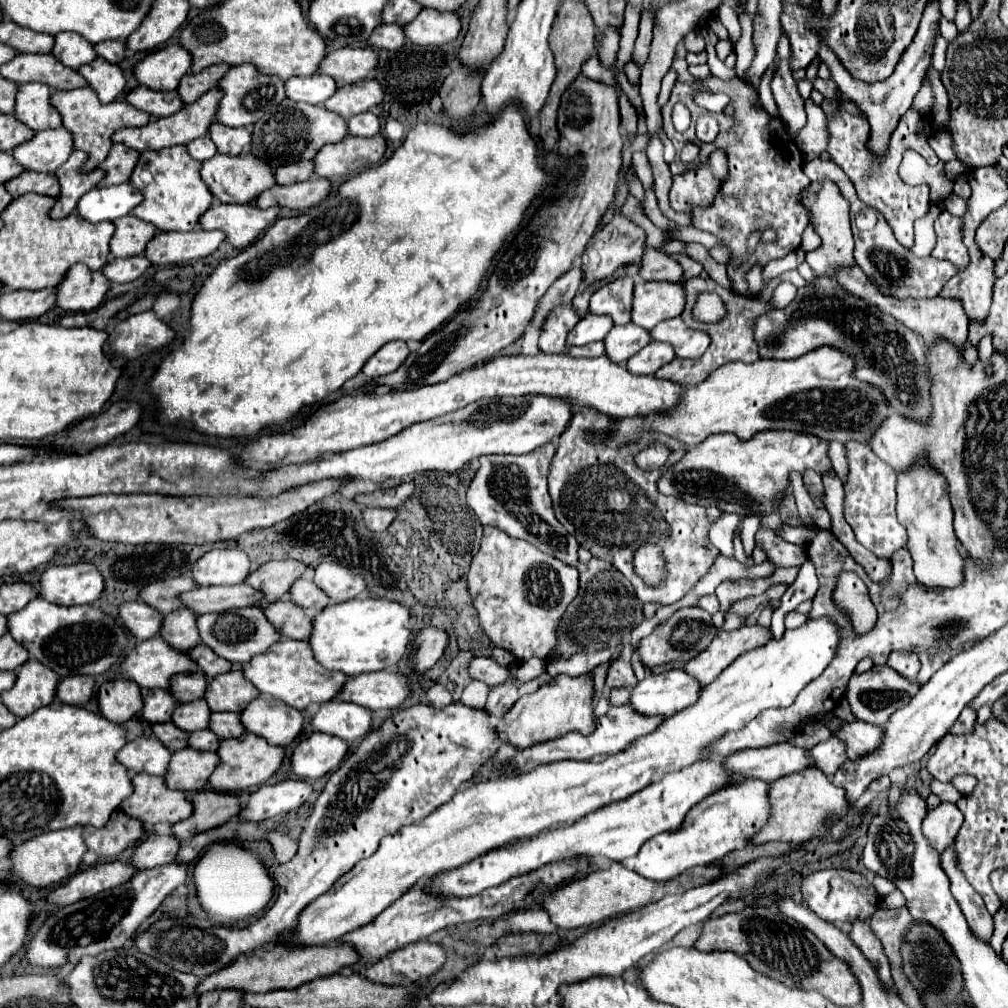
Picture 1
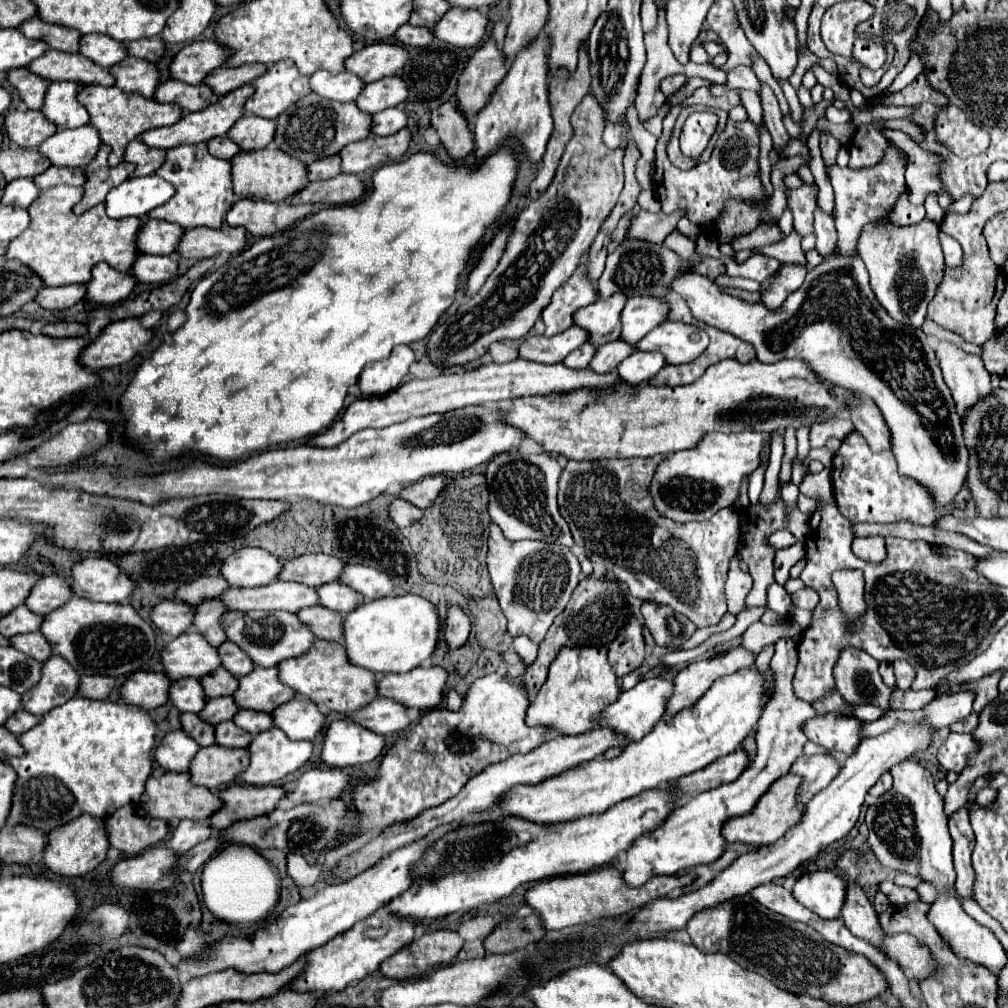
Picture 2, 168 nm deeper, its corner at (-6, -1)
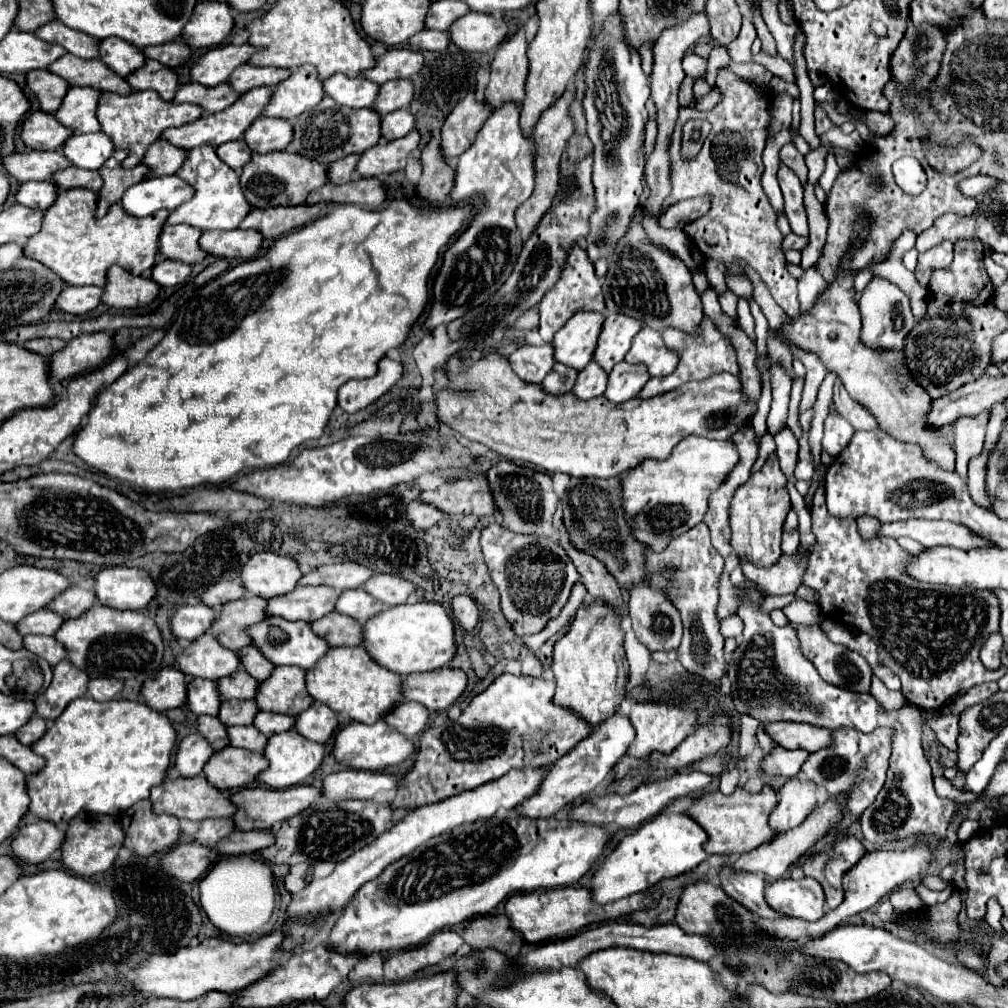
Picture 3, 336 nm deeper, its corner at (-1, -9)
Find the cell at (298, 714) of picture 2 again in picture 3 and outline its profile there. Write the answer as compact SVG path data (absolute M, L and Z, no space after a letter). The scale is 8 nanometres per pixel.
M314 702L310 710L304 710L296 716L294 728L300 736L324 744L338 726L338 714L334 714L328 706L322 706L320 702Z

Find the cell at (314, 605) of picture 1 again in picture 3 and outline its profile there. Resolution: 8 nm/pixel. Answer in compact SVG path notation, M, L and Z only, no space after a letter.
M362 588L344 590L336 600L336 612L354 618L358 624L366 622L368 618L382 612L384 608L386 606L382 606L380 602L374 602L374 598L370 598L370 594L366 594Z

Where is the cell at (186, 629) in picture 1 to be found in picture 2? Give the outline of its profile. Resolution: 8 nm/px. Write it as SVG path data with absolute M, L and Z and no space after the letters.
M207 600L199 604L193 620L193 628L199 630L213 646L221 646L227 640L227 634L223 626L219 624L219 618L227 612L221 600Z

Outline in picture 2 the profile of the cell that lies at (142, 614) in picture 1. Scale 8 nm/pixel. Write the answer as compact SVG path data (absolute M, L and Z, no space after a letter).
M165 600L153 608L151 620L161 632L169 636L179 636L191 628L193 616L195 606L187 606L187 602L179 600Z

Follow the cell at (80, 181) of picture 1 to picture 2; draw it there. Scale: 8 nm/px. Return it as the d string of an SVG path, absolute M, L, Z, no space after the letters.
M103 144L101 150L99 150L99 154L85 168L85 176L87 176L85 196L75 206L75 214L83 214L89 208L93 208L95 204L103 202L111 188L121 184L128 178L130 171L125 163L121 163L115 167L109 166L109 152L111 152L111 148L107 144Z

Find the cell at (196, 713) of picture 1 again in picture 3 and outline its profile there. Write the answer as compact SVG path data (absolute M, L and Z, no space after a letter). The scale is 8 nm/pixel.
M226 700L220 706L218 718L224 726L248 726L254 720L254 714L258 708L254 706L254 700Z

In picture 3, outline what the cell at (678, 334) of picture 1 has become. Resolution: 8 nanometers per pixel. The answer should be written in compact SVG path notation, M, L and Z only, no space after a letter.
M644 326L640 334L632 340L632 348L626 354L626 362L642 362L648 366L650 376L666 376L676 370L680 354L676 350L670 350L662 334L650 326Z

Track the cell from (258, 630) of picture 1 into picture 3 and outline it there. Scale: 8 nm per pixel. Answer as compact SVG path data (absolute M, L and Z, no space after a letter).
M270 616L270 618L258 622L256 626L250 626L246 632L252 640L252 646L256 646L266 656L266 660L270 660L274 666L276 664L288 664L288 666L298 666L298 668L308 670L328 650L326 640L318 638L310 630L310 624L306 624L306 622L290 622L284 618Z

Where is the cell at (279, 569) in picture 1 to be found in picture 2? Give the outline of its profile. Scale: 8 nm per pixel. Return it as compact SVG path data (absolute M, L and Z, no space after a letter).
M305 554L299 558L293 558L285 562L283 572L279 574L279 580L293 580L303 582L307 586L323 586L327 582L339 580L339 574L343 574L343 560L329 554Z

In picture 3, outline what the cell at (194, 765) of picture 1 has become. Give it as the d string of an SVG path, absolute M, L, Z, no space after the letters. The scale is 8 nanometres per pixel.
M226 746L214 752L214 756L206 762L202 774L214 788L232 790L252 784L256 774L262 772L264 768L266 768L266 758L262 758L262 754Z

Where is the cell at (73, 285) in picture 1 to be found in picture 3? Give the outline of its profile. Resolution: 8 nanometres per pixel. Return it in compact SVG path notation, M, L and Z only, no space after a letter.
M110 266L106 272L106 286L102 304L110 308L140 308L150 304L158 296L158 284L148 278L132 276L120 266Z

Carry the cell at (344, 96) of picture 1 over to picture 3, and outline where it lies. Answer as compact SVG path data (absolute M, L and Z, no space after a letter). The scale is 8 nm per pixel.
M410 80L384 82L378 90L378 96L376 96L374 104L372 104L372 110L378 112L380 116L384 116L388 112L408 108L412 96L414 96L414 86L412 86Z

